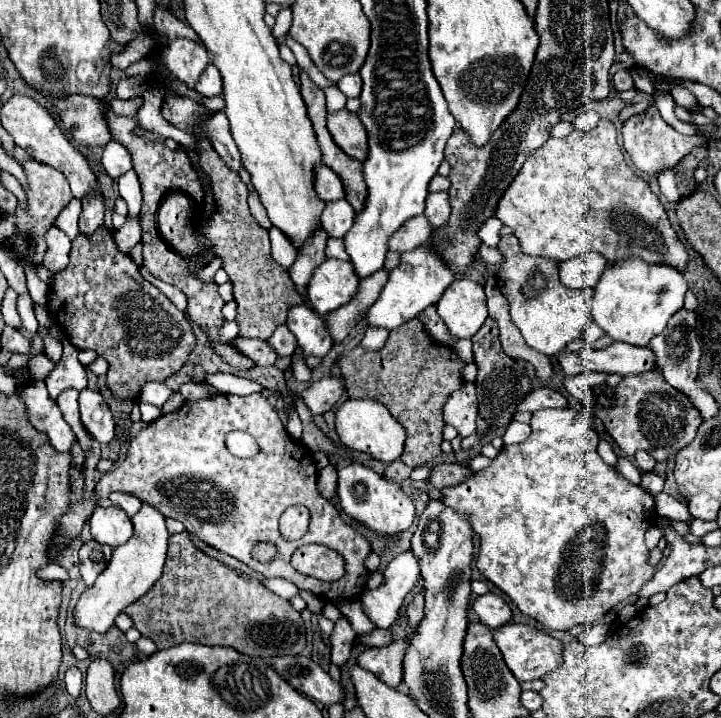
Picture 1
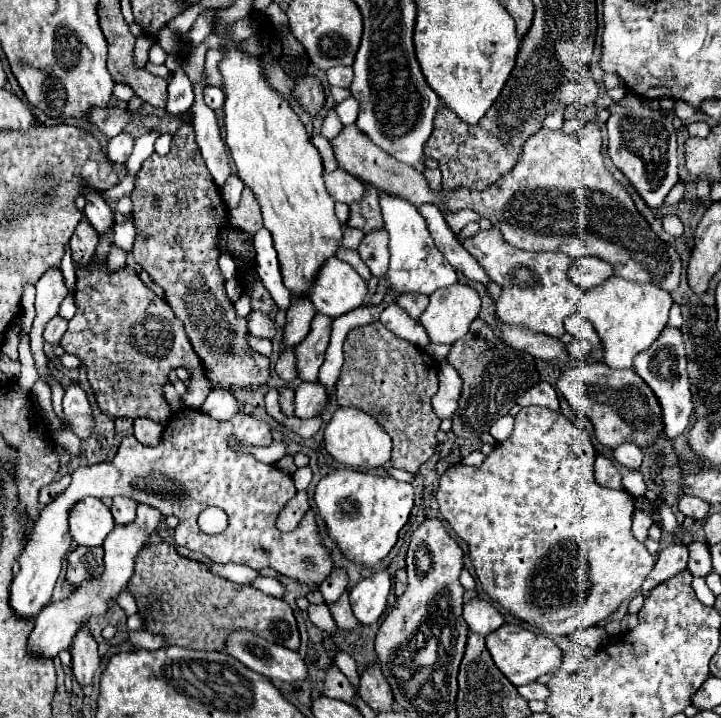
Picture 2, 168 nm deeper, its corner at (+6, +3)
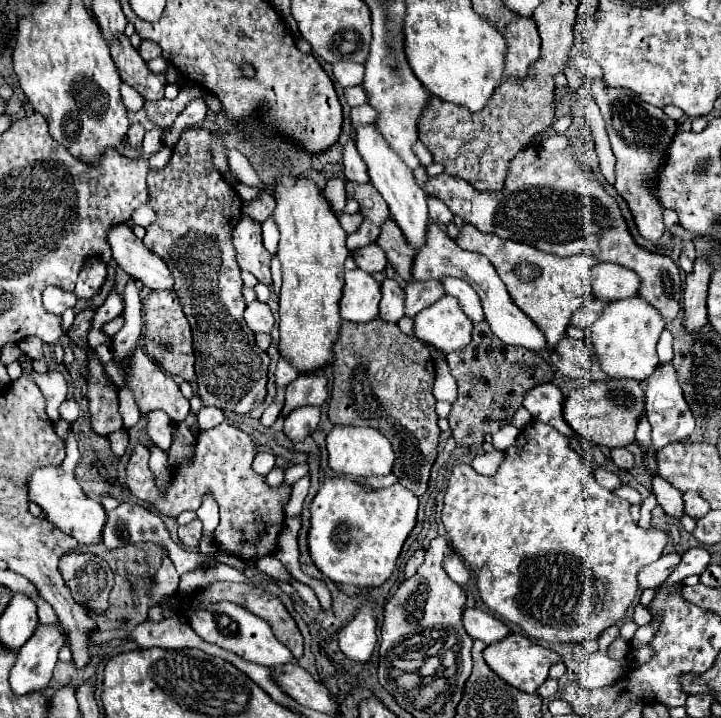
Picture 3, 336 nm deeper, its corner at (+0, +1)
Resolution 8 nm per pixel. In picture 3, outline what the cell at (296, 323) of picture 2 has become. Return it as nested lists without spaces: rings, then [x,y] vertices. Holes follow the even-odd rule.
[[[280,359],[274,377],[276,377],[276,387],[288,387],[298,377],[298,371],[294,371],[294,367],[286,359]]]

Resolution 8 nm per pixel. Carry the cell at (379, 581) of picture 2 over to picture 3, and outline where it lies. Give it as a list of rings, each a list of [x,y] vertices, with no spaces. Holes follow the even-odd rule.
[[[362,607],[356,617],[338,631],[340,651],[356,663],[366,663],[372,657],[376,641],[376,619],[370,607]]]

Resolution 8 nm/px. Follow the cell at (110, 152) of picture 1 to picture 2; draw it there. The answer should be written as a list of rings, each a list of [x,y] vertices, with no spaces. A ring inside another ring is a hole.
[[[120,133],[114,139],[110,139],[108,149],[106,149],[106,155],[108,155],[108,159],[110,159],[112,165],[124,165],[128,161],[130,153],[132,153],[132,147],[134,147],[132,135]]]

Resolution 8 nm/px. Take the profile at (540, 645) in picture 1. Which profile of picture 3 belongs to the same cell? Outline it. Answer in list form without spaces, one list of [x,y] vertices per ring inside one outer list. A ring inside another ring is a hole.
[[[510,633],[506,639],[492,643],[484,649],[484,659],[488,667],[508,685],[524,691],[524,693],[536,693],[536,689],[548,679],[548,669],[552,663],[562,661],[558,653],[534,643],[532,639],[520,635],[520,633]]]

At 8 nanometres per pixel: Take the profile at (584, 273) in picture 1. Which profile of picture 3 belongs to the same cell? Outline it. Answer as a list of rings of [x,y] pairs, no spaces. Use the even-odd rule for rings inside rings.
[[[598,263],[592,269],[594,295],[602,301],[620,301],[638,295],[640,277],[626,267],[614,263]]]

